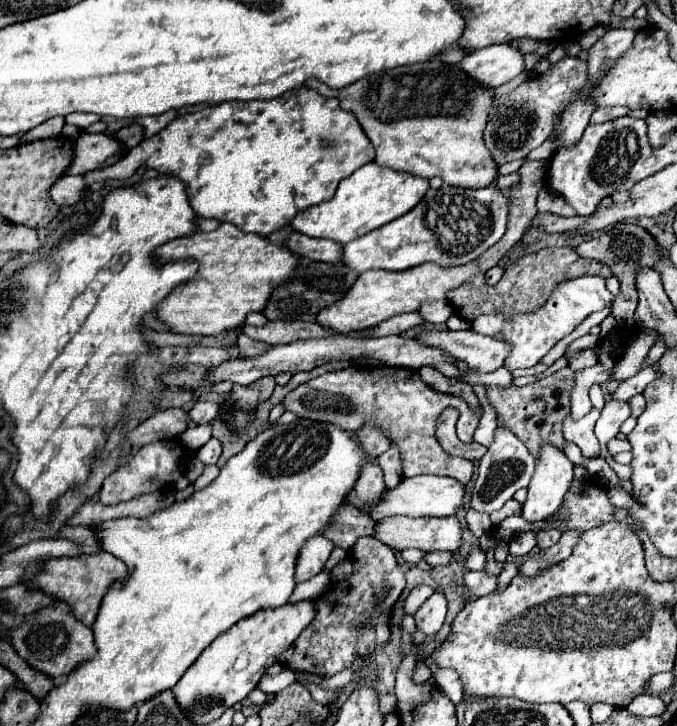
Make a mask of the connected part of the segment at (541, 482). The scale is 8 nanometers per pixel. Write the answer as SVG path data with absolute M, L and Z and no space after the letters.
M542 446L542 454L536 460L534 478L528 486L528 500L522 508L522 516L528 522L548 520L560 508L574 478L572 468L574 464L558 452L558 448Z

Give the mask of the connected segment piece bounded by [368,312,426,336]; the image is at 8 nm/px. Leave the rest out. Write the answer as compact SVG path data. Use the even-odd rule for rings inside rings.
M408 312L408 314L398 314L398 318L388 318L386 322L382 322L376 328L370 328L368 334L370 336L390 336L390 334L402 334L408 328L414 326L424 326L426 320L422 318L420 312Z

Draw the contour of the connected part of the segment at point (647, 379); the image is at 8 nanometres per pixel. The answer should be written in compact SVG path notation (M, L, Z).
M656 362L656 364L652 364L652 366L642 368L636 376L624 380L624 382L616 388L616 392L614 392L612 396L614 396L616 400L624 400L624 402L626 402L626 400L630 400L632 396L642 394L644 388L646 388L650 382L654 382L658 376L660 376L660 374L658 374L658 362Z

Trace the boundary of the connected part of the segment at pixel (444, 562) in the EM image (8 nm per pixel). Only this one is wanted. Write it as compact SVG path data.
M428 552L424 560L430 566L448 566L452 562L452 552Z

